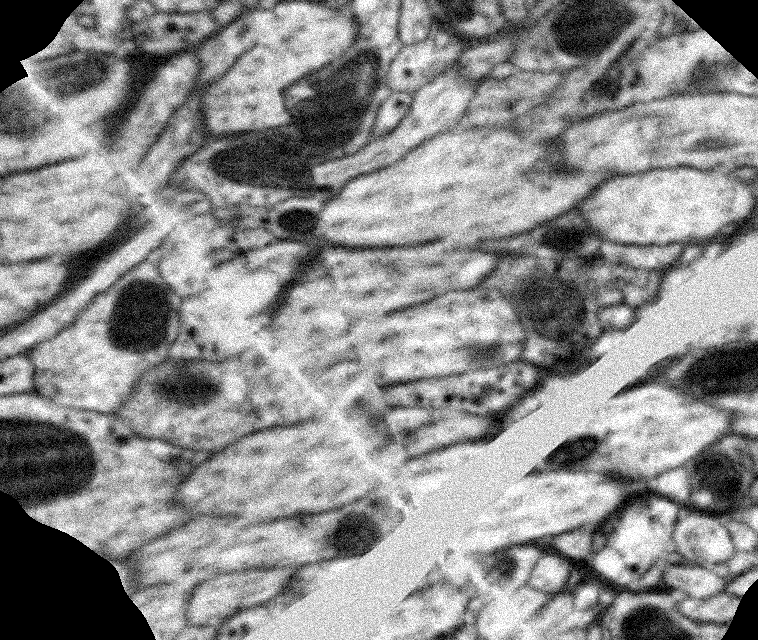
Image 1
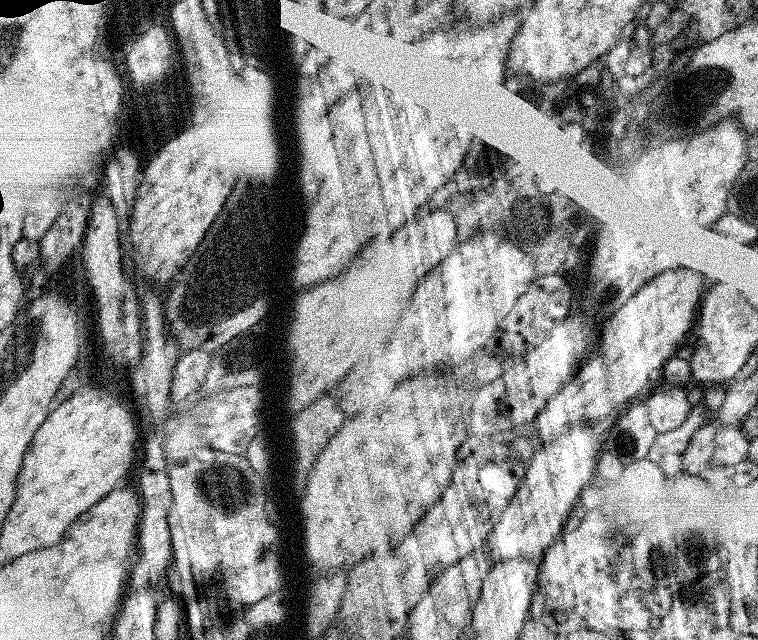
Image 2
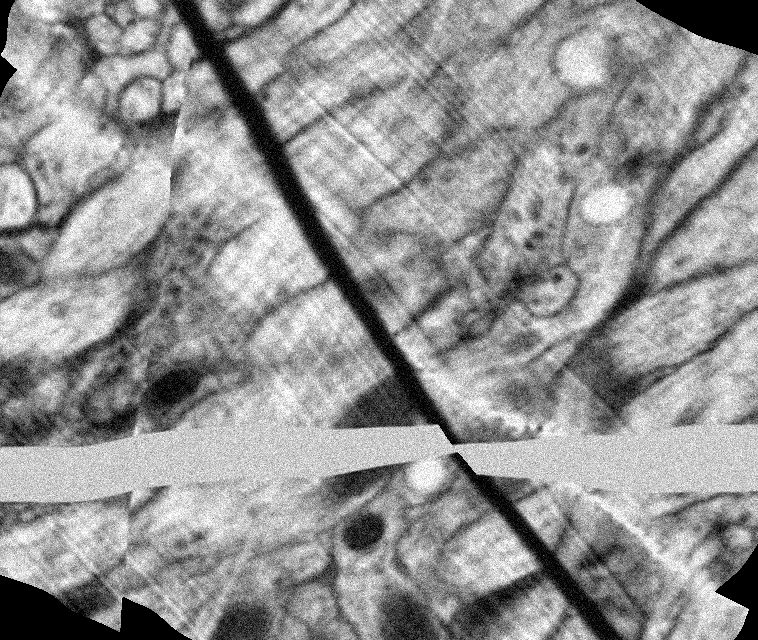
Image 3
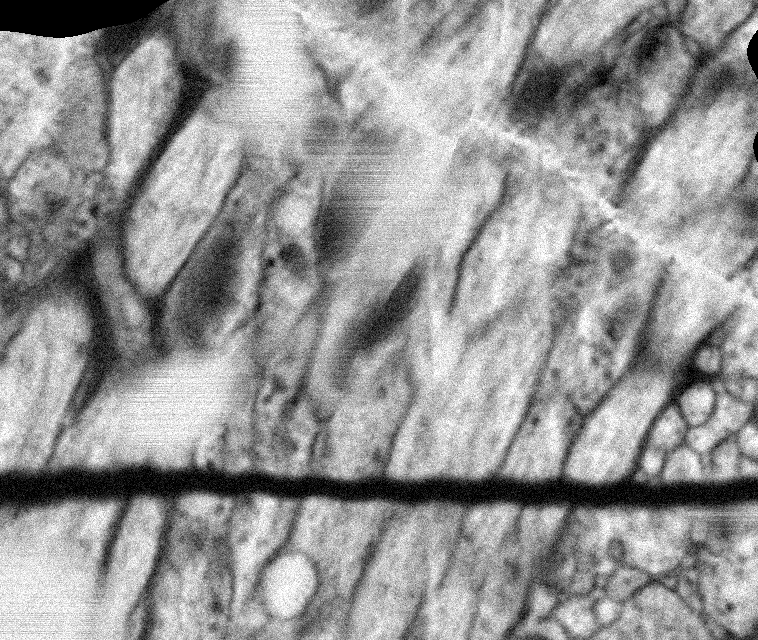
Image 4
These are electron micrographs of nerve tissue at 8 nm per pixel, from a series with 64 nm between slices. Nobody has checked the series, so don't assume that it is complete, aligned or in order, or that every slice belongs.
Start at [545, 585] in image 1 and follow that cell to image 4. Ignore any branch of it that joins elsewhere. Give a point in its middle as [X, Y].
[700, 402]

